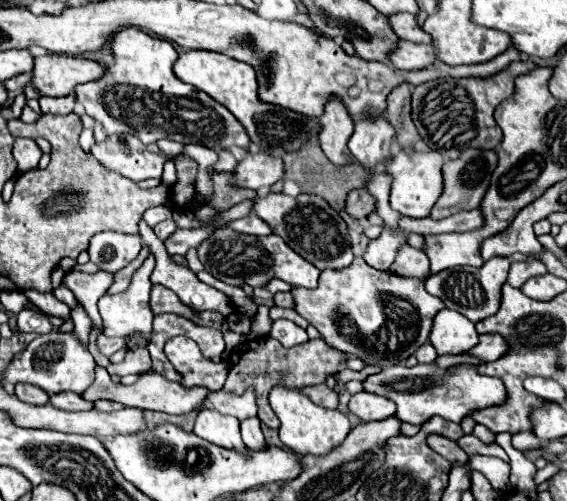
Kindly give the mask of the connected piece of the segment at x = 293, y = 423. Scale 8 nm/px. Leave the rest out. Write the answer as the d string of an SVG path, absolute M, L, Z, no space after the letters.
M282 383L272 387L270 405L282 423L280 425L282 443L298 455L308 455L308 453L310 455L326 455L336 445L340 445L346 439L346 433L350 433L350 429L352 429L348 415L340 413L338 409L326 409L326 407L314 405L300 389L292 389Z

